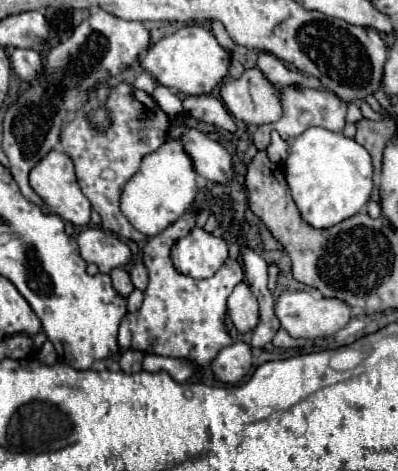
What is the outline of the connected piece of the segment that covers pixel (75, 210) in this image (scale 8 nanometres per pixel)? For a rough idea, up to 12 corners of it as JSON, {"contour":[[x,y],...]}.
{"contour":[[62,151],[30,171],[30,187],[64,221],[90,223],[90,201]]}

